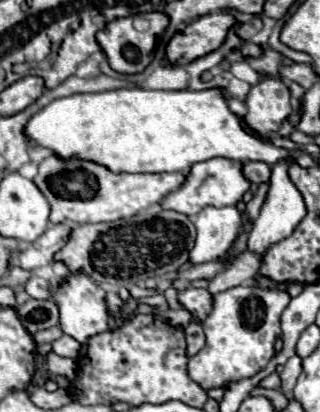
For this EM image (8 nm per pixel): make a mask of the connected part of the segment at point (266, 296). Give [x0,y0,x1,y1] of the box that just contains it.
[188,286,290,390]

